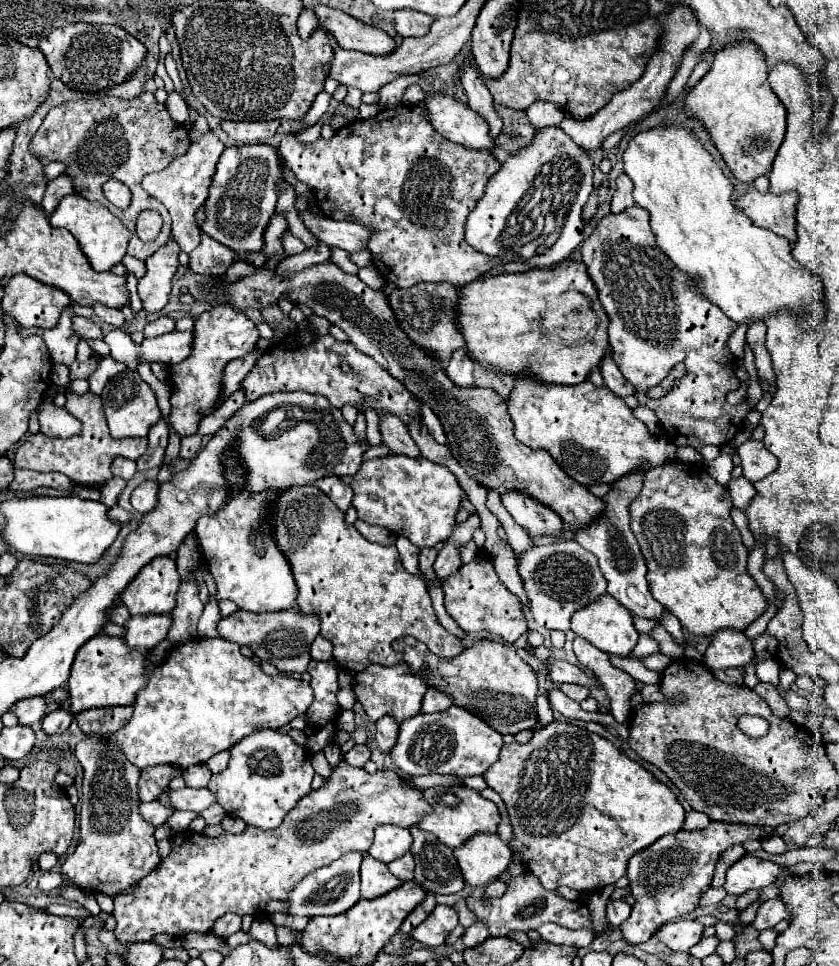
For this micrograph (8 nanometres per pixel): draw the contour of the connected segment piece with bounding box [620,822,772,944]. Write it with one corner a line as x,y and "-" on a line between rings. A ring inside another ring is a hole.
710,822
708,828
698,832
668,834
656,840
646,850
638,852
628,862
628,878
630,890
636,898
630,918
620,924
620,932
626,942
642,944
650,940
656,930
676,918
686,916
698,906
700,896
708,890
714,876
714,866
720,854
738,842
744,840
762,840
772,834
768,826
744,826
744,824
726,824
726,822

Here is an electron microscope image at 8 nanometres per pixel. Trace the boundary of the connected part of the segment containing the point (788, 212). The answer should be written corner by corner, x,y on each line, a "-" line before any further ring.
750,188
746,194
742,194
736,200
736,210
744,212
756,226
764,226
768,230
774,230
776,234
784,236
790,246
796,240
796,202
798,194
794,190
786,194
772,194
764,192
760,194
756,188

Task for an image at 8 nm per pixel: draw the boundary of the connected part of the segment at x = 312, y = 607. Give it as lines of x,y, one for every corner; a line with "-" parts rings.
296,486
280,494
274,506
274,518
280,514
280,524
276,522
276,542
292,564
292,572
298,584
298,606
302,614
316,612
322,620
320,636
334,644
334,660
350,672
360,672
370,664
398,664
402,654
392,650
392,642
402,636
414,636
424,642
430,652
440,658
454,658
462,654
462,642
450,634
436,618
426,582
404,570
396,546
382,546
368,542
354,526
346,524
344,512
334,506
334,502
316,486

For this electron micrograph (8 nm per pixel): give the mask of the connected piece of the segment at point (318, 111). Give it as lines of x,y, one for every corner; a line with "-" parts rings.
320,92
320,94
316,96
316,100
314,100
314,104
312,104
312,108
310,108
310,112
304,116
302,124
304,124
304,126
314,126
314,124
328,112
328,108
330,108
330,100
332,100
330,94

